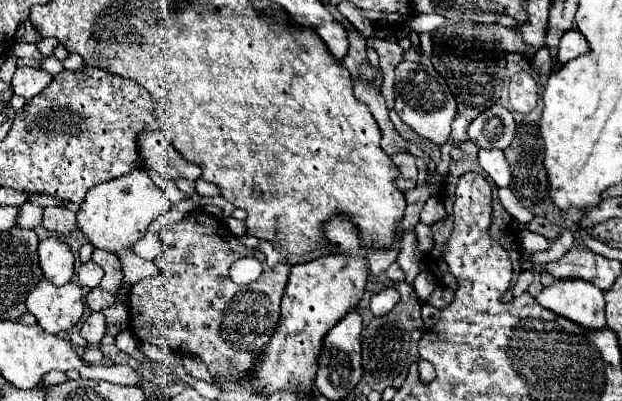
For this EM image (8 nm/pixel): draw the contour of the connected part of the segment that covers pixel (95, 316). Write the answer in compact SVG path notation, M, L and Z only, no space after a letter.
M93 312L81 326L79 334L89 342L89 344L99 344L101 338L105 336L105 318L101 312Z

